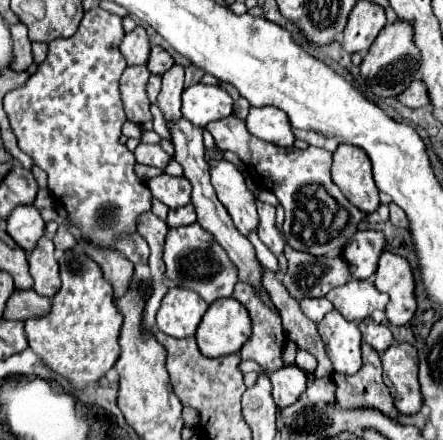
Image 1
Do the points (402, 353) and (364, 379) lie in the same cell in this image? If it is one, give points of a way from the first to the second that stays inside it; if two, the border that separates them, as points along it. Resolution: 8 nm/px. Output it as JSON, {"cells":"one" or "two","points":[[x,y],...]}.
{"cells":"two","points":[[380,353],[380,357],[382,360],[383,382],[385,383],[385,386],[387,386],[387,388],[389,389],[396,411],[399,411],[399,414]]}

